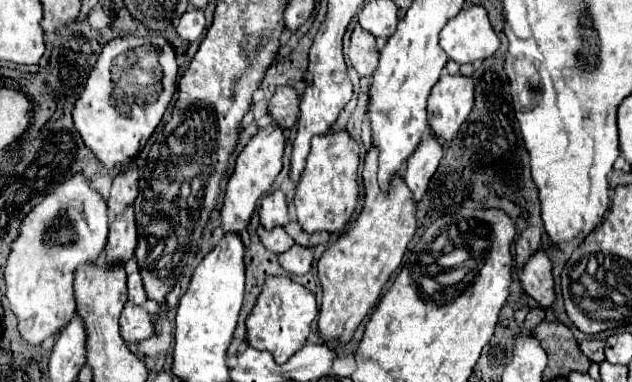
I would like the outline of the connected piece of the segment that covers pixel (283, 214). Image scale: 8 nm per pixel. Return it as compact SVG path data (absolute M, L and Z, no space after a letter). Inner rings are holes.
M281 189L265 195L265 199L261 201L259 219L261 219L261 225L267 229L273 229L277 225L283 227L289 223L289 207L287 207L285 193Z

